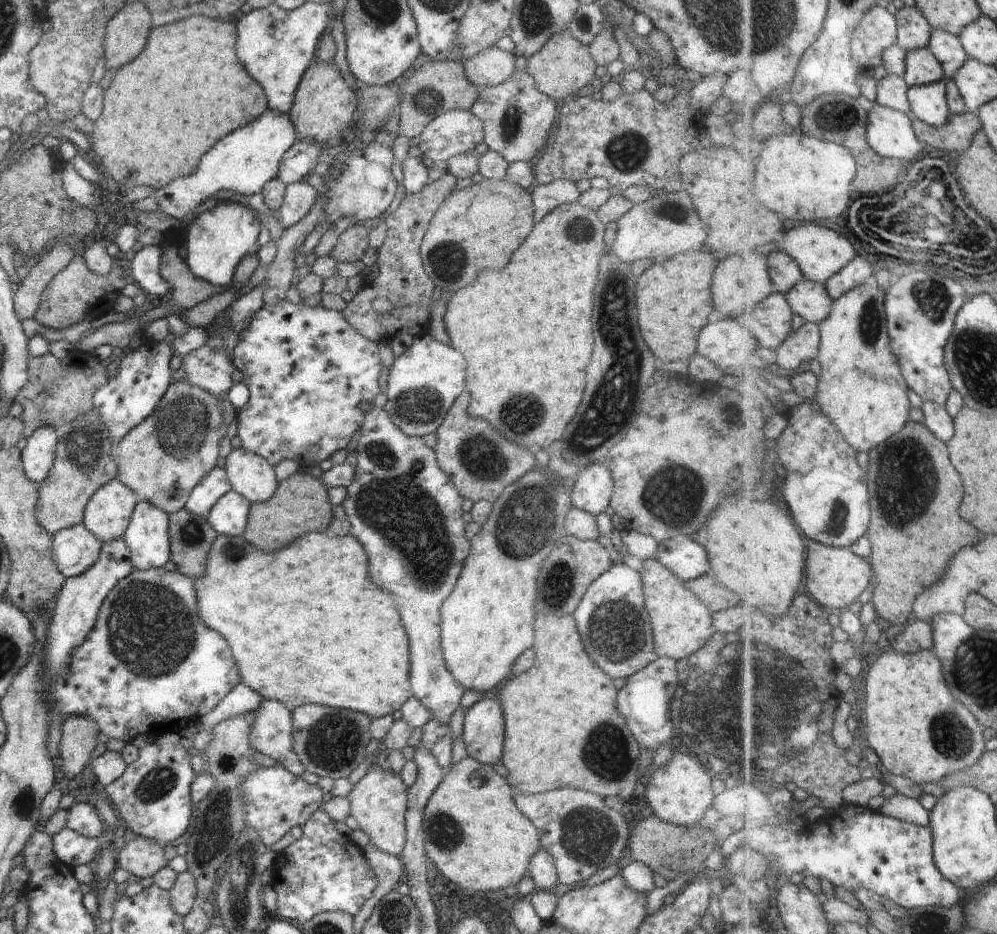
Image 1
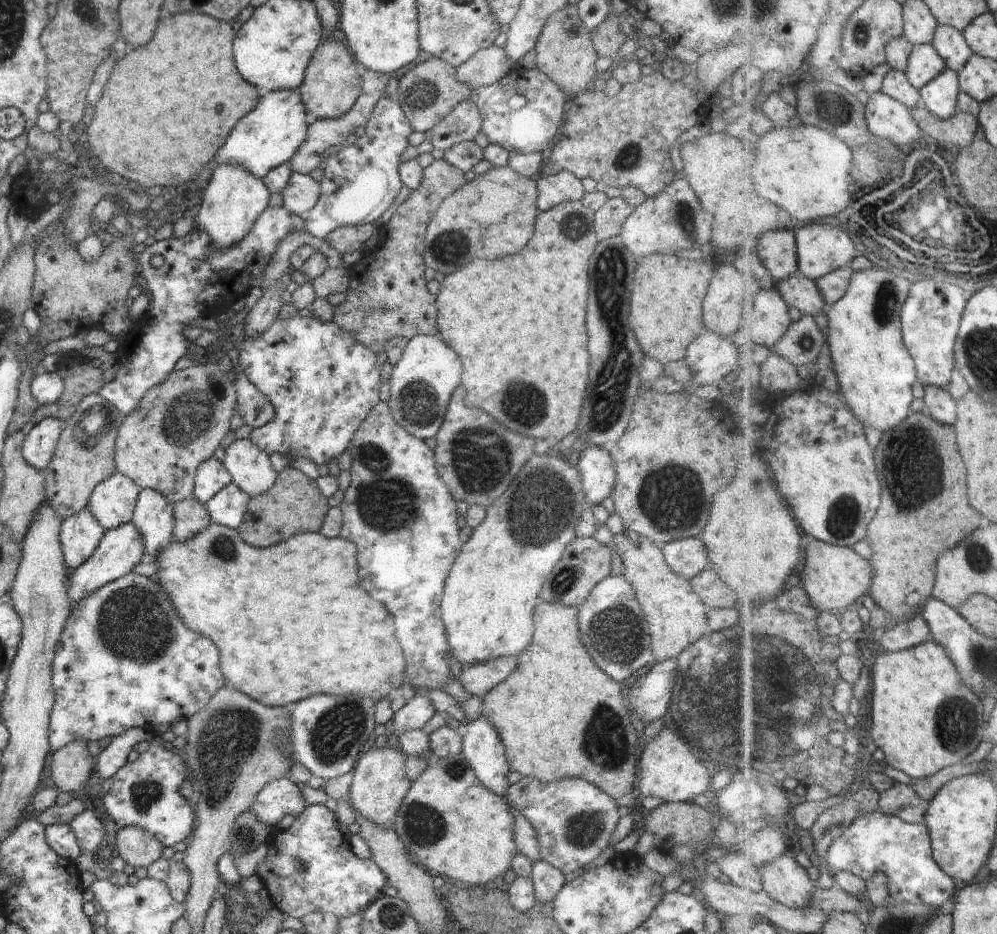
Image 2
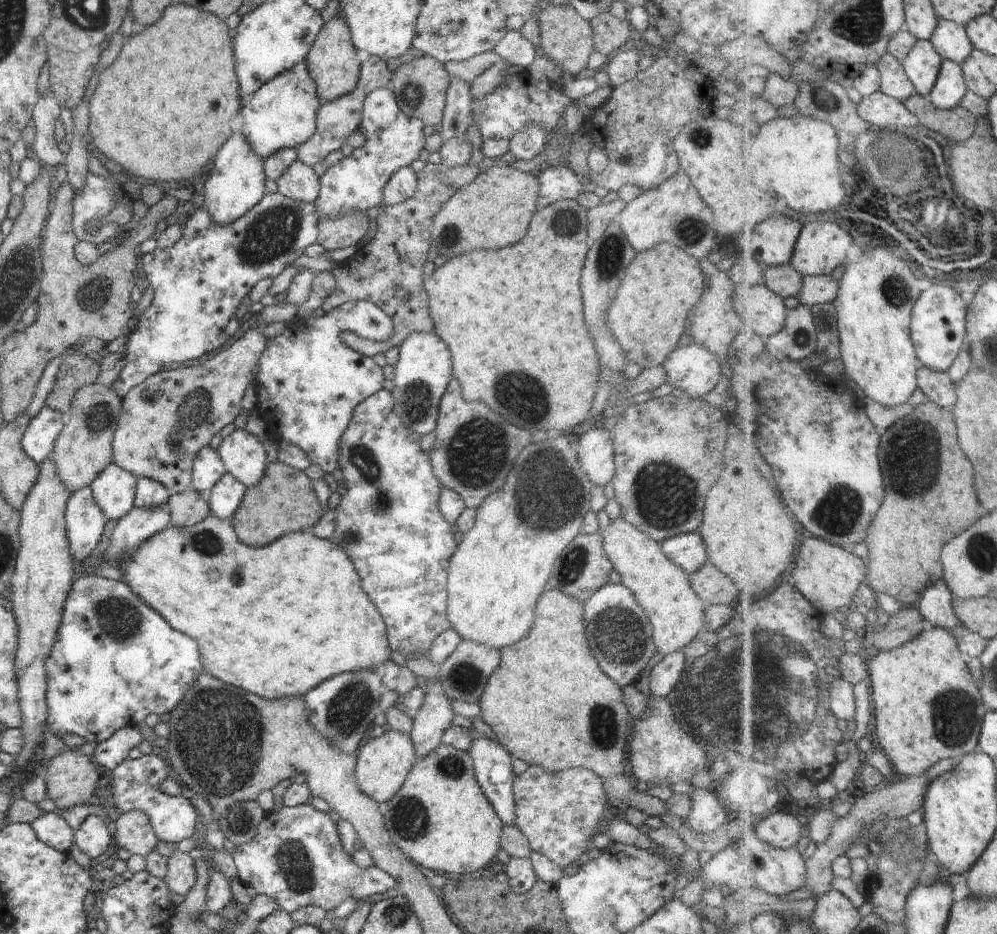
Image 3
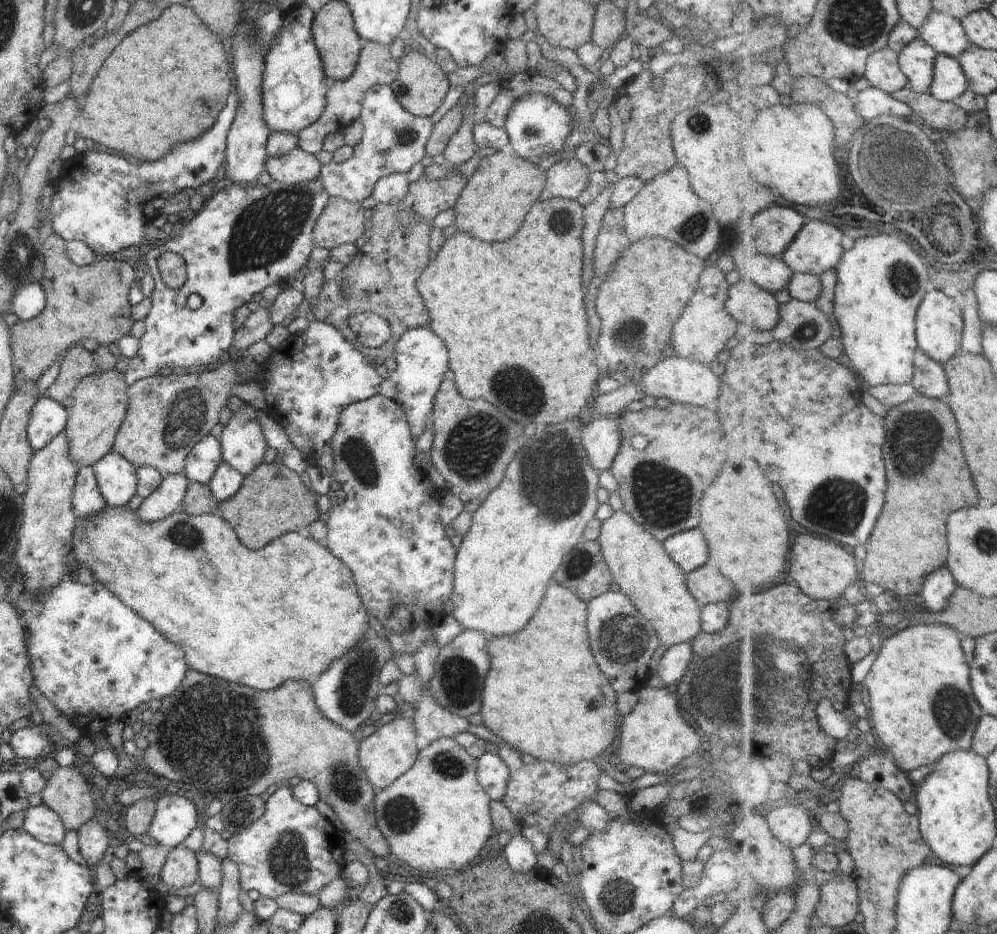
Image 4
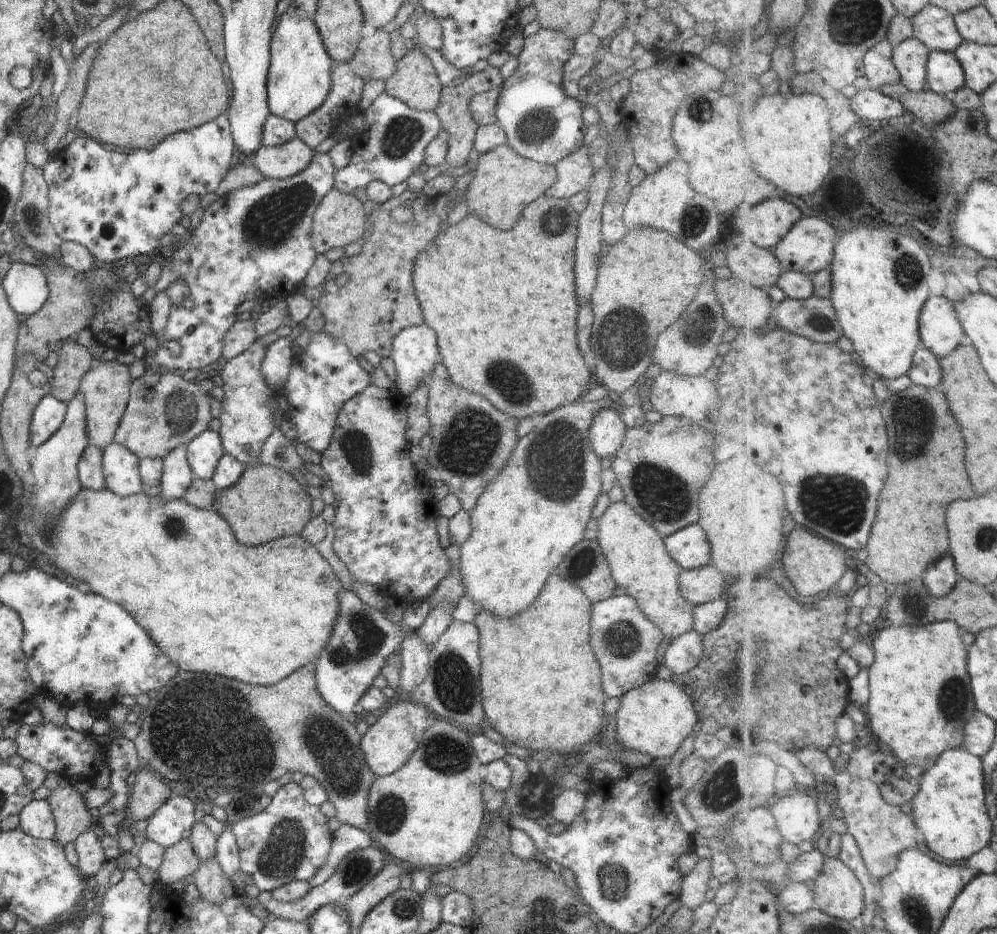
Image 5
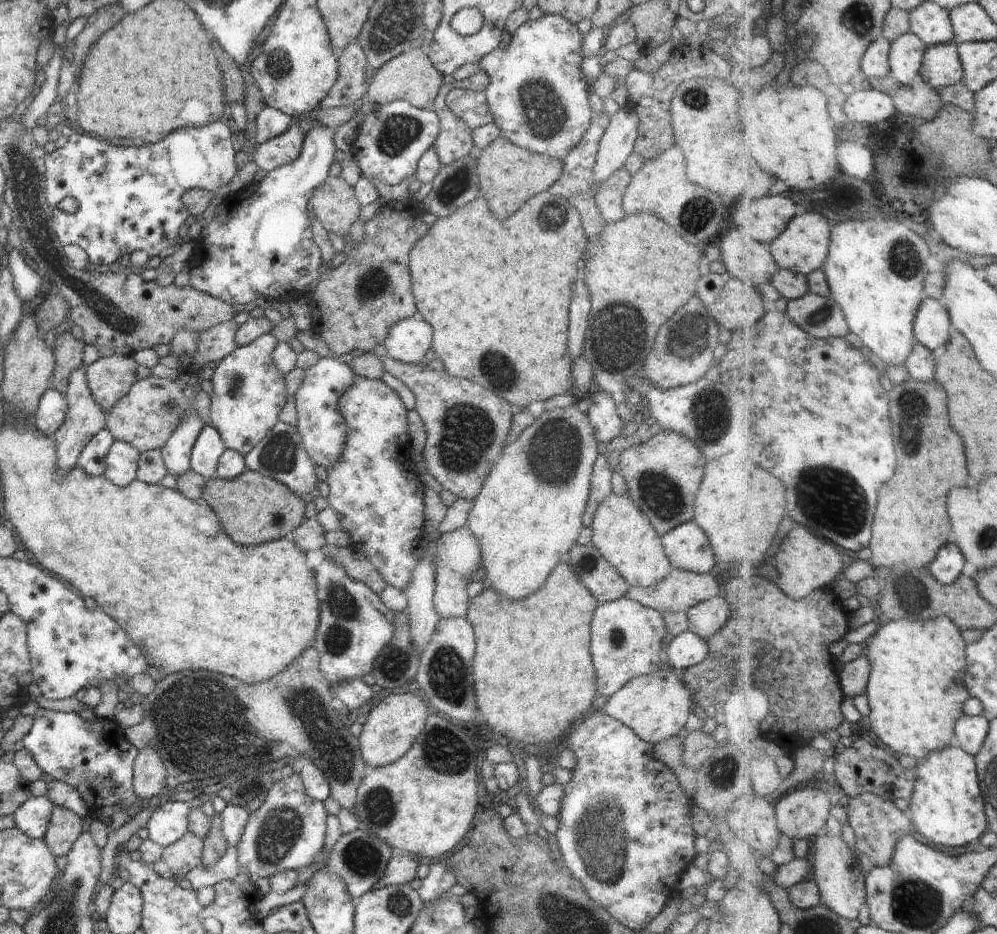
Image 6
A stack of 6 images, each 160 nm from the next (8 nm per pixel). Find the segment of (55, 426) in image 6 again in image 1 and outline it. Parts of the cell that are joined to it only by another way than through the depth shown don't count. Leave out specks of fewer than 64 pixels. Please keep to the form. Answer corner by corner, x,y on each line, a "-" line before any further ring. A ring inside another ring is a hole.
51,426
34,429
26,439
26,446
21,451
23,469
27,477
38,485
53,467
56,445
57,434

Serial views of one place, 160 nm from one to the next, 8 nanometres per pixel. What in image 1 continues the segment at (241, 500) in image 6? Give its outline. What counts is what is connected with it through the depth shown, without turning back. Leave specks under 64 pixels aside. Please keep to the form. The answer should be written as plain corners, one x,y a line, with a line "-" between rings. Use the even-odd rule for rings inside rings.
299,470
279,482
272,498
251,503
243,537
261,551
275,551
309,532
328,532
333,507
329,501
328,488
309,472

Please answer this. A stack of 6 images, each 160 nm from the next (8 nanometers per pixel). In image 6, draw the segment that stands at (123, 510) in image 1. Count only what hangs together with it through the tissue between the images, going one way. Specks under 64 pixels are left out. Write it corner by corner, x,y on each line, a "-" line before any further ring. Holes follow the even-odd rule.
115,441
107,455
105,478
118,487
130,486
137,480
140,456
130,444

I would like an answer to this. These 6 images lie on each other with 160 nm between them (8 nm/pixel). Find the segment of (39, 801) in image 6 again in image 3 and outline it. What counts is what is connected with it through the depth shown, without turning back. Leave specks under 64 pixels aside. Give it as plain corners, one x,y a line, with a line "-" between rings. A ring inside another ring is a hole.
39,811
38,817
30,825
40,842
57,851
68,852
74,843
74,831
56,811

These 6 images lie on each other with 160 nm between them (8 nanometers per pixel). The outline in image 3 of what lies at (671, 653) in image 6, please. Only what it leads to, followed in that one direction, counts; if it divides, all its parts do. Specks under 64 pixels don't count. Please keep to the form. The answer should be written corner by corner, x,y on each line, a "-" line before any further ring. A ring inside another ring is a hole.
676,651
669,655
664,655
662,660
658,662
650,672
648,682
650,693
648,697
658,697
666,699
668,694
672,692
678,676
682,674
685,665
685,656
682,651

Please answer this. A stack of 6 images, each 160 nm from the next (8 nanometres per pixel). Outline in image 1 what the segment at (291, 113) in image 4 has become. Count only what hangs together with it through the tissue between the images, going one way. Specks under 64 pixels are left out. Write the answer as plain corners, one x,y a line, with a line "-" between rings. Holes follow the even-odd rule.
266,109
258,118
233,130
221,138
200,159
197,170
184,178
175,178
168,186
156,189
150,197
156,199
158,209
176,220
186,220
199,204
212,198
220,190
235,191
238,196
261,192
264,185
279,175
283,154
298,140
296,127
289,112

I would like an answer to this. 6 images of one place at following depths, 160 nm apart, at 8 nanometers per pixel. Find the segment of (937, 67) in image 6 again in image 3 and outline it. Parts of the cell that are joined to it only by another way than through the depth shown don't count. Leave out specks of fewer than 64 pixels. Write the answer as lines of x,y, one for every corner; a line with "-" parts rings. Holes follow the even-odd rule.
945,59
941,77
930,98
943,109
956,108
968,94
969,86
963,65
952,59

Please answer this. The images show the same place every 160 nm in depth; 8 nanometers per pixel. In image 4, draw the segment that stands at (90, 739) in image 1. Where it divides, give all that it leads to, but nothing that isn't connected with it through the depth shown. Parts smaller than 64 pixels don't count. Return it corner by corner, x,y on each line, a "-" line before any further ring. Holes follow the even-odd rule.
58,766
42,790
42,803
56,812
66,831
78,828
95,817
92,783
80,772
78,767

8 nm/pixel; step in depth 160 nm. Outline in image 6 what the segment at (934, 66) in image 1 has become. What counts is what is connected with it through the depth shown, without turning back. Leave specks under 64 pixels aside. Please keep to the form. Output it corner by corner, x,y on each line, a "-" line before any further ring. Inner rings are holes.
913,30
893,42
891,50
892,78
911,85
922,74
928,46

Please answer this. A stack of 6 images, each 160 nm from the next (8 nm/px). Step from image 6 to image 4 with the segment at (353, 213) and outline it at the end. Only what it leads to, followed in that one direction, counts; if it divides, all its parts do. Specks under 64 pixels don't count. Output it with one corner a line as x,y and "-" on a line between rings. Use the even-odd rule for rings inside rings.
329,198
320,217
314,224
314,247
329,251
342,244
355,244
363,235
366,209
360,203

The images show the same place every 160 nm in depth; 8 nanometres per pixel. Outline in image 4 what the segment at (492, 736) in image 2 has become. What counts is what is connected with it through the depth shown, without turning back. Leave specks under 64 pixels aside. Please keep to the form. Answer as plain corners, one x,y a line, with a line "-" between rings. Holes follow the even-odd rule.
486,752
477,759
476,776
490,800
503,802
510,779
510,772
498,754

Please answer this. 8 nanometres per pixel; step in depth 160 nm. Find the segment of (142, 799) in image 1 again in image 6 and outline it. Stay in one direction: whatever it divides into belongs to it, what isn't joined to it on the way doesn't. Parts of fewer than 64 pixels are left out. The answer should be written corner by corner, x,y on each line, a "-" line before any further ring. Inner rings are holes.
183,801
162,803
148,820
149,840
160,848
175,844
189,832
191,806

